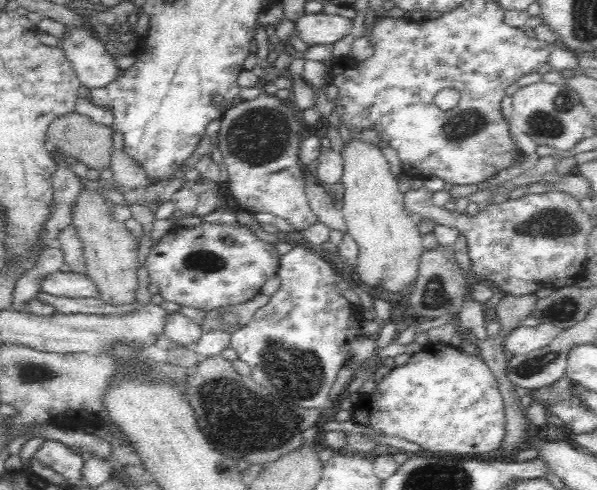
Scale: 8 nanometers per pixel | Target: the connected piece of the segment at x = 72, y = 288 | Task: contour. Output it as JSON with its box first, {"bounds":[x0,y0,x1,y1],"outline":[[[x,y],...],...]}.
{"bounds":[40,270,98,297],"outline":[[[60,270],[49,273],[40,282],[40,290],[54,297],[98,297],[98,290],[91,279],[81,273],[62,272]]]}

